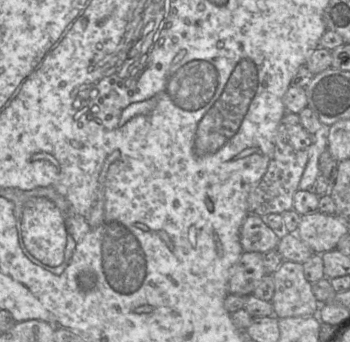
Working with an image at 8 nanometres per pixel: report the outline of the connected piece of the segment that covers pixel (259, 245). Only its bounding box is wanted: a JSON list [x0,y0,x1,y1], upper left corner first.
[239,214,281,253]

